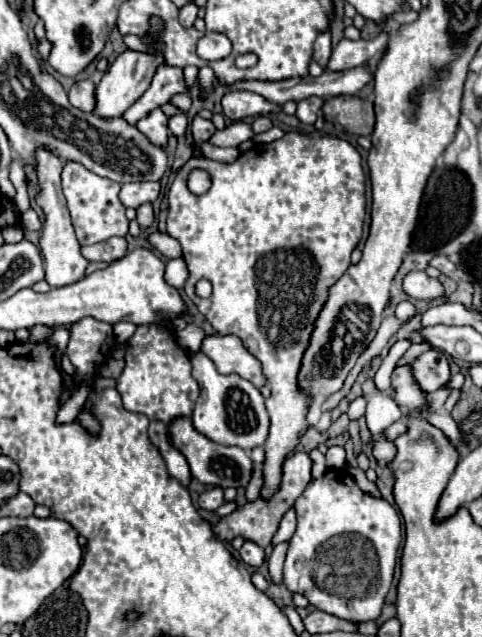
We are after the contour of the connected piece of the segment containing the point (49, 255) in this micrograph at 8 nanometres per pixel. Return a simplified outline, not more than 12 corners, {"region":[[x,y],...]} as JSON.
{"region":[[37,150],[37,204],[45,212],[45,282],[67,286],[85,276],[61,192],[61,160]]}

